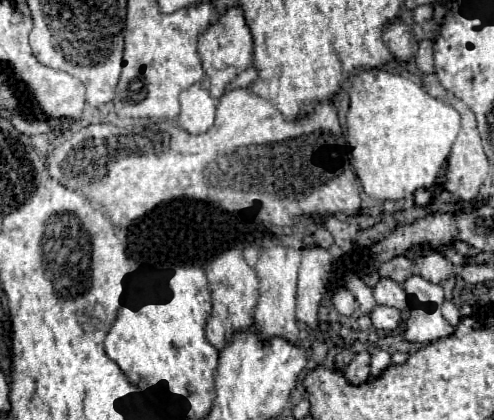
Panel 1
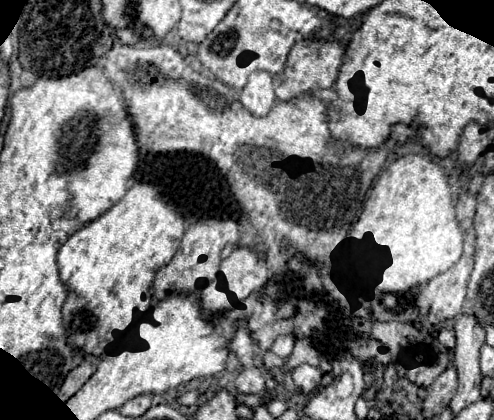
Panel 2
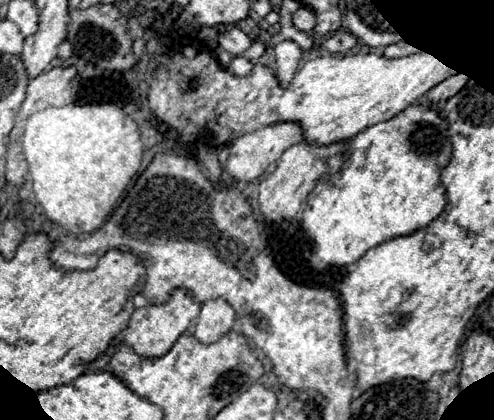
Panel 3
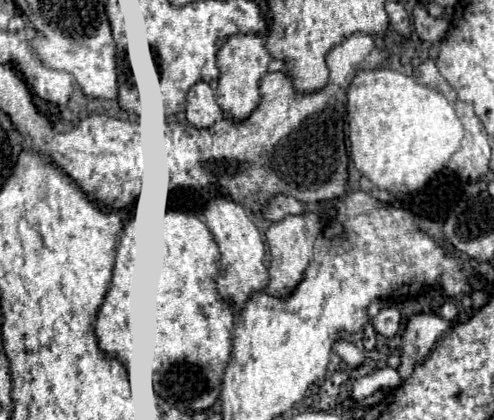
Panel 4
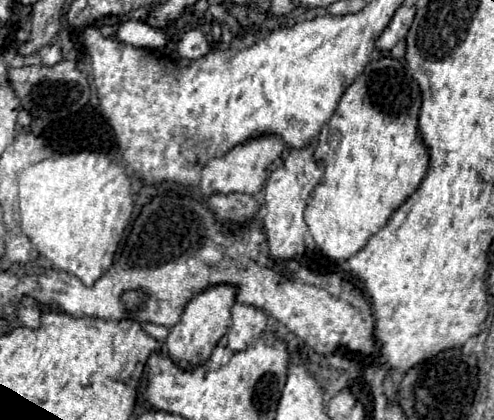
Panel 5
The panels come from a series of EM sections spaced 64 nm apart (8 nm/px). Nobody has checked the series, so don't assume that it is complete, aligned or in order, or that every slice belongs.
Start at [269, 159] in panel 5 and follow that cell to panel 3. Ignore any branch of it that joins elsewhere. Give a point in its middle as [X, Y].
[249, 156]

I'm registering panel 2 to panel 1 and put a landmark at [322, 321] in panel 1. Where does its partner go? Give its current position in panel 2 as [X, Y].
[251, 342]

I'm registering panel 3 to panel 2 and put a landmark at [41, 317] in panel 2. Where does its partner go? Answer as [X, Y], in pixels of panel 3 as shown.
[474, 152]

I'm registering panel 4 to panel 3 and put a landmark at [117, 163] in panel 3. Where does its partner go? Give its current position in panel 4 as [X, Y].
[373, 155]

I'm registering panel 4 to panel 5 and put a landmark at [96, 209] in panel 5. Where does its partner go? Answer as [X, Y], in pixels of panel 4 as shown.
[381, 139]

